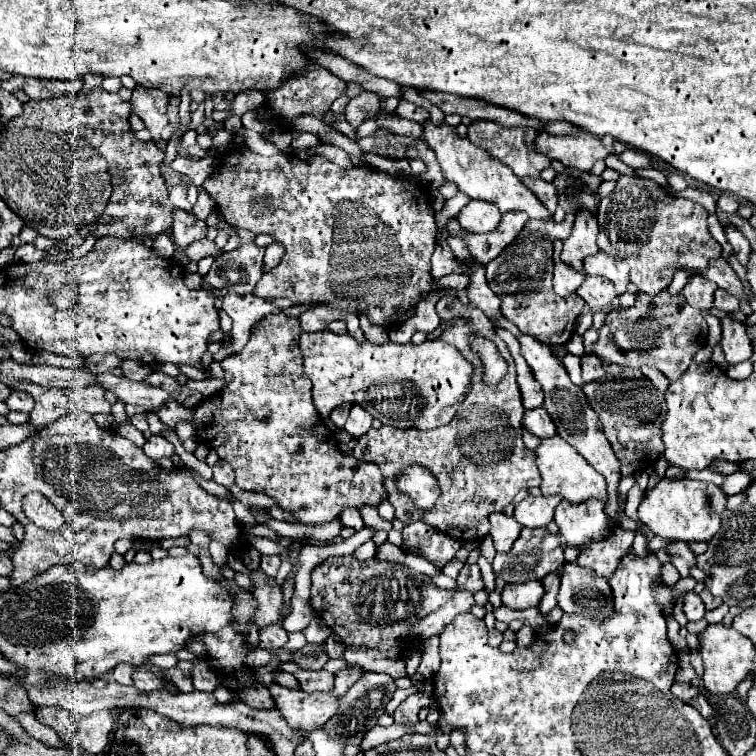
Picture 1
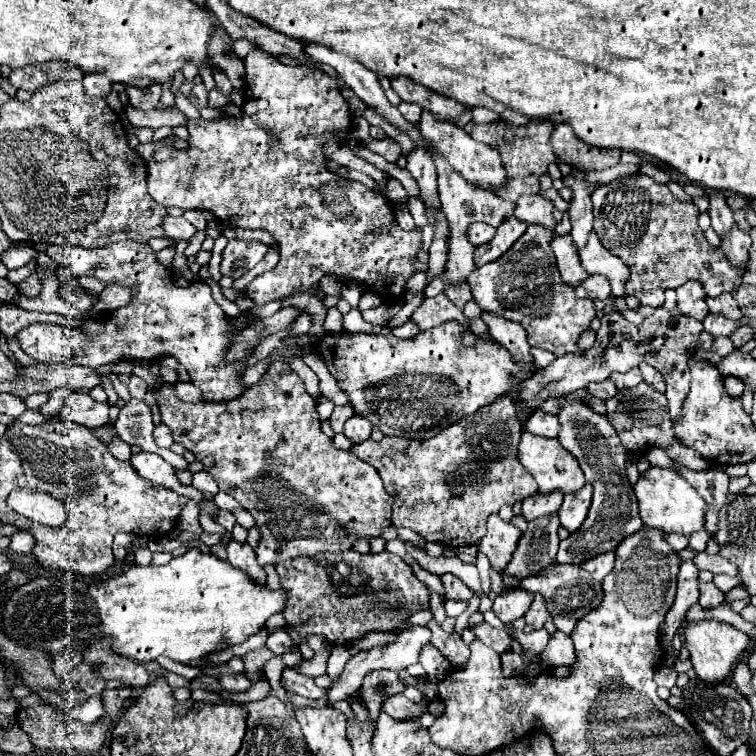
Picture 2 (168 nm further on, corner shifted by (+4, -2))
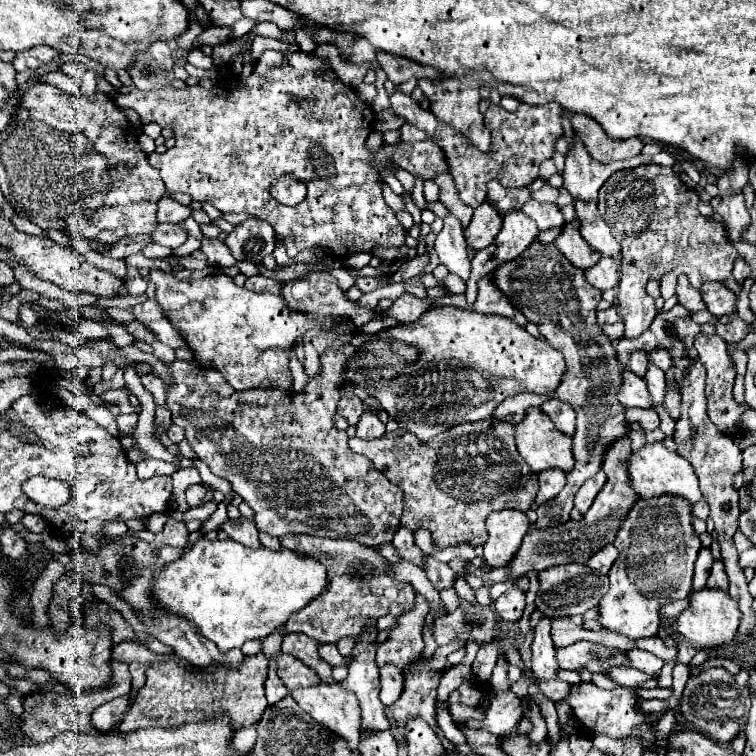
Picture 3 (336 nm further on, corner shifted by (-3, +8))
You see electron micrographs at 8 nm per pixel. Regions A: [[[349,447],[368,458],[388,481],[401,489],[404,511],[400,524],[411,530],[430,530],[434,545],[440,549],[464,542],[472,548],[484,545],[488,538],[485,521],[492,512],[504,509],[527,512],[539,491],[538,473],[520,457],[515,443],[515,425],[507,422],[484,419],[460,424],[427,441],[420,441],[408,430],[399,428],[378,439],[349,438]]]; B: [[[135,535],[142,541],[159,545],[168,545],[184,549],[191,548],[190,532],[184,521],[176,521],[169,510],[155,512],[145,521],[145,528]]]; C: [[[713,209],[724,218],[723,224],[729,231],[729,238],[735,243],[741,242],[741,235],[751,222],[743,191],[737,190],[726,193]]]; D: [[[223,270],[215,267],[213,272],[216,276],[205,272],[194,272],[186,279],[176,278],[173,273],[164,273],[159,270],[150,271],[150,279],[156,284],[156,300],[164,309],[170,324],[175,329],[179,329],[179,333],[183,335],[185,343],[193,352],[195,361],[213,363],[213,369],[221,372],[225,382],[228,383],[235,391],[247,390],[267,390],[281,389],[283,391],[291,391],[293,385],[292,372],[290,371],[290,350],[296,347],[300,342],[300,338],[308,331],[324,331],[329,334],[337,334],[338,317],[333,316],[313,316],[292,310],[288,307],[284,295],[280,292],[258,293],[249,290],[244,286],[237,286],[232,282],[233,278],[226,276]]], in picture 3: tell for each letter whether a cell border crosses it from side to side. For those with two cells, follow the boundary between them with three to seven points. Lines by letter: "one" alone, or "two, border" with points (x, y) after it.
A: one
B: two, border (171, 513), (166, 518), (167, 520), (161, 529), (156, 533), (145, 529)
C: one
D: one

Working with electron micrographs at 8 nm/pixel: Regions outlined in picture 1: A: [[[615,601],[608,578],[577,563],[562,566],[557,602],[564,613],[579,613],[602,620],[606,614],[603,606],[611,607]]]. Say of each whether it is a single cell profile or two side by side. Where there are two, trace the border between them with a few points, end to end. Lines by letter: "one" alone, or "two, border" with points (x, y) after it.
A: one

